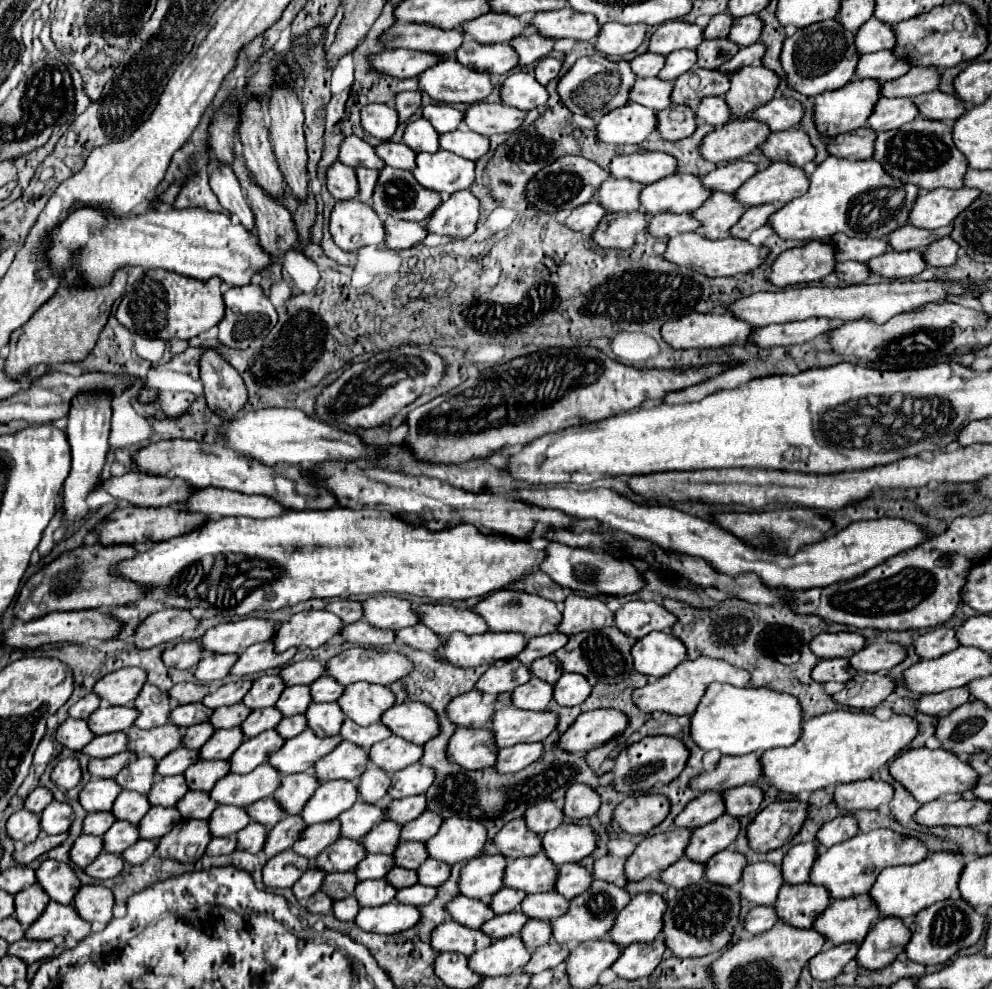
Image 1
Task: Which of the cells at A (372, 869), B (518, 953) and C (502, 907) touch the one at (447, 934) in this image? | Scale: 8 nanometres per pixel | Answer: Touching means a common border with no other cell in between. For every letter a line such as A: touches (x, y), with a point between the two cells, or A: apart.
A: apart
B: touches (481, 948)
C: apart

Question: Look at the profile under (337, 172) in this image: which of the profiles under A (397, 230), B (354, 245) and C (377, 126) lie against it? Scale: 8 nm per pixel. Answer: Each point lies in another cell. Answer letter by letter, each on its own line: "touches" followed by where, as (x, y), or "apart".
A: apart
B: touches (346, 199)
C: apart

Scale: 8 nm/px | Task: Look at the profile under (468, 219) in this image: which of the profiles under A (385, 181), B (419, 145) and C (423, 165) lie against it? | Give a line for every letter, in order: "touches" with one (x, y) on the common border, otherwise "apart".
A: touches (433, 212)
B: apart
C: touches (459, 190)

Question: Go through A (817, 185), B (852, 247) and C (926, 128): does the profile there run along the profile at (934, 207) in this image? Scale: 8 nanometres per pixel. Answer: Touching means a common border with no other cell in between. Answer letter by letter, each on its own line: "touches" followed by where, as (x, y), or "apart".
A: touches (912, 206)
B: apart
C: touches (942, 187)

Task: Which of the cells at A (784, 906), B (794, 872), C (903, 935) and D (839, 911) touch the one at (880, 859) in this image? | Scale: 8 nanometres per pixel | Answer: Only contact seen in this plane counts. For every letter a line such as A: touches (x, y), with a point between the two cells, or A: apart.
A: touches (823, 887)
B: touches (813, 864)
C: apart
D: touches (849, 896)

